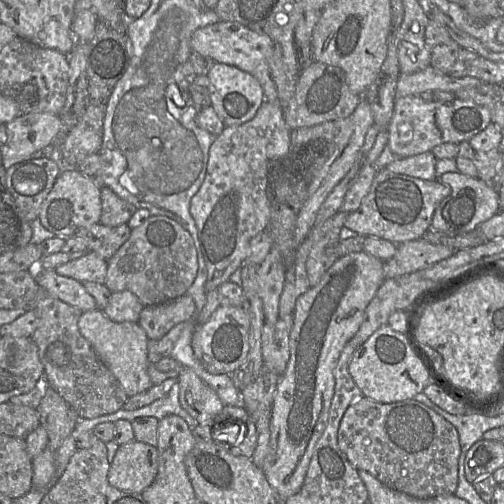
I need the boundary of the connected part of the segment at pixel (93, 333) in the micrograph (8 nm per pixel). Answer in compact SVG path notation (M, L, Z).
M96 308L82 313L78 327L81 335L91 344L98 358L115 376L128 397L133 397L153 385L147 372L148 337L138 322L117 323Z

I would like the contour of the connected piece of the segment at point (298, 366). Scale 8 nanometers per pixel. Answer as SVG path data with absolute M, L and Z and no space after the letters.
M365 251L341 256L325 272L320 282L310 287L296 301L289 338L290 357L274 395L269 452L261 469L268 483L285 500L298 493L303 485L315 445L327 425L335 388L334 368L344 346L359 330L366 307L385 280L383 263Z

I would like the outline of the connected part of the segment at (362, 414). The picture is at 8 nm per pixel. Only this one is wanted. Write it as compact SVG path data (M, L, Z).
M365 396L353 401L338 428L337 443L350 464L364 470L381 483L414 498L454 495L458 485L458 460L461 453L457 429L425 404L414 399L379 403Z

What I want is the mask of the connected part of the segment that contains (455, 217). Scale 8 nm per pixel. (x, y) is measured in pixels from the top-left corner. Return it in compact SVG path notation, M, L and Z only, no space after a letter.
M447 172L439 181L450 187L451 193L444 198L434 211L430 228L435 231L467 233L490 219L499 210L498 193L493 185L460 172Z

